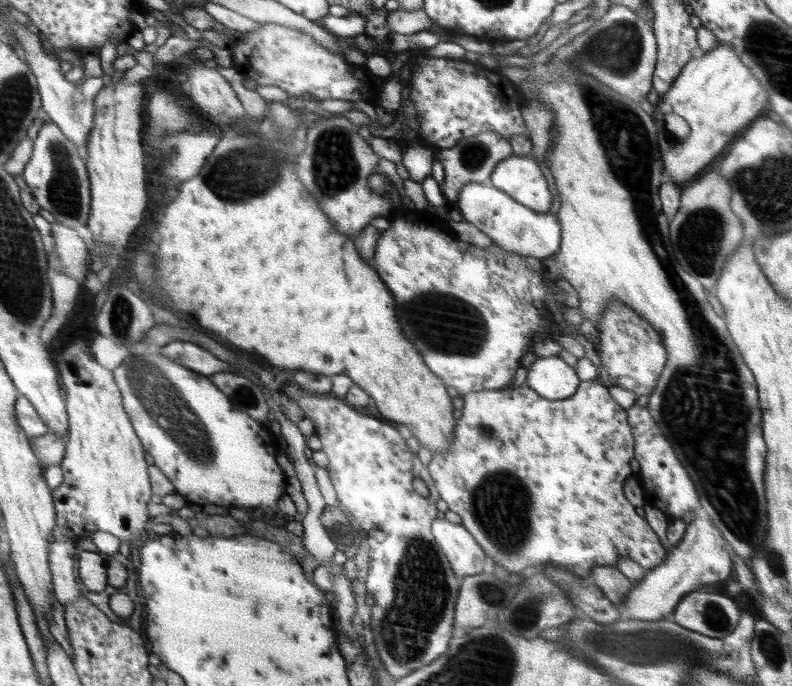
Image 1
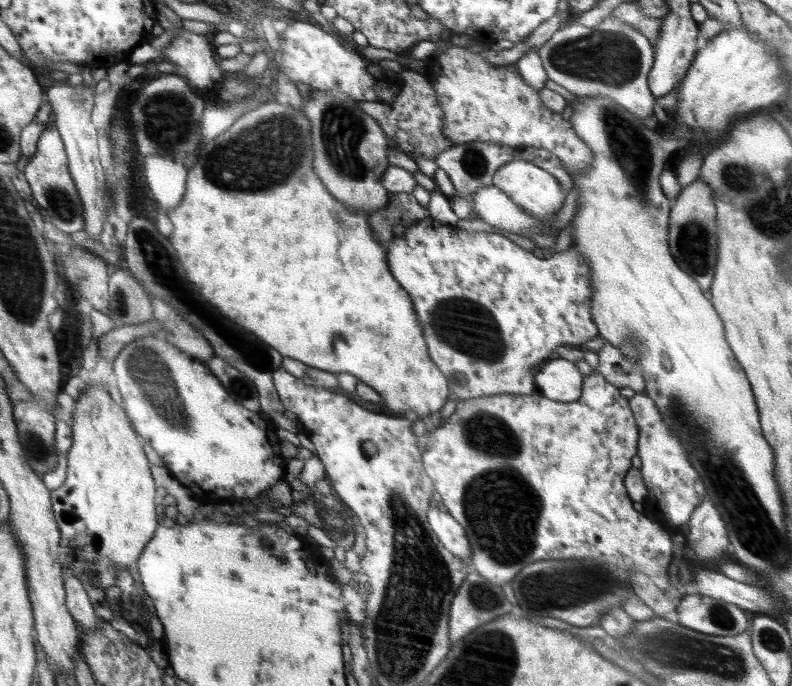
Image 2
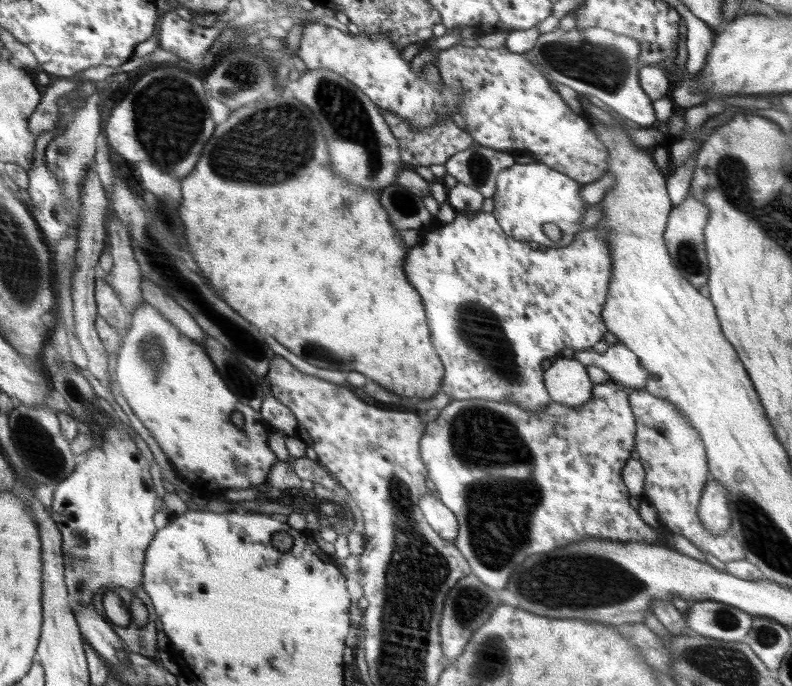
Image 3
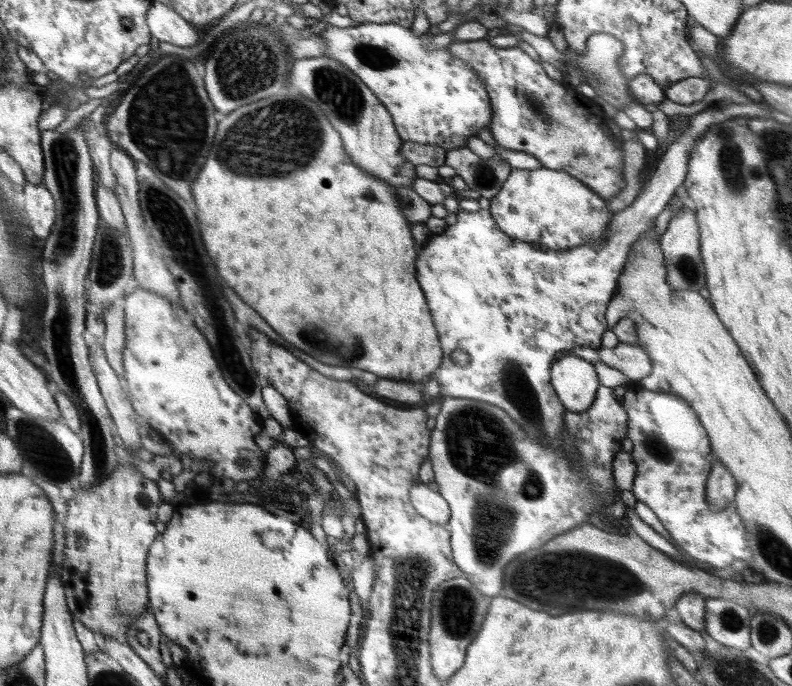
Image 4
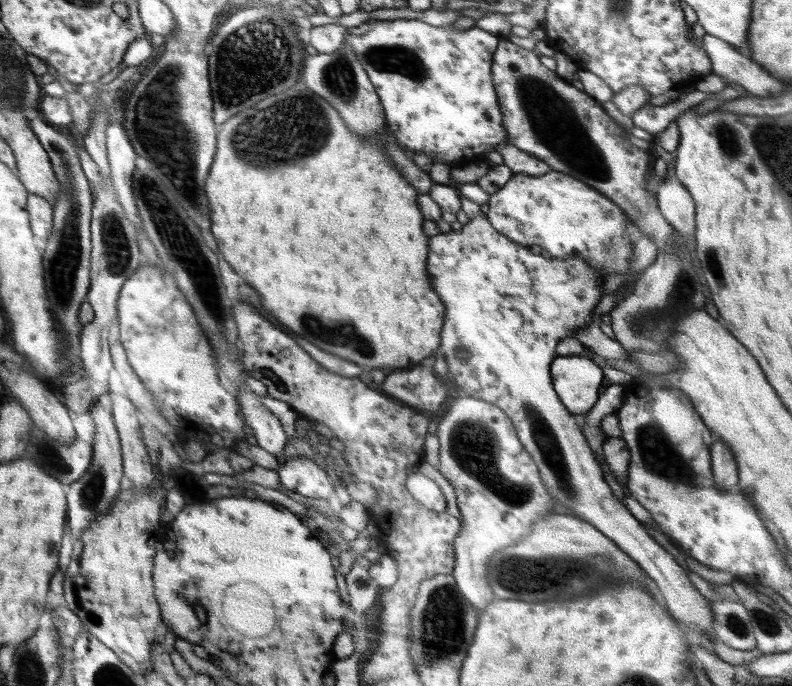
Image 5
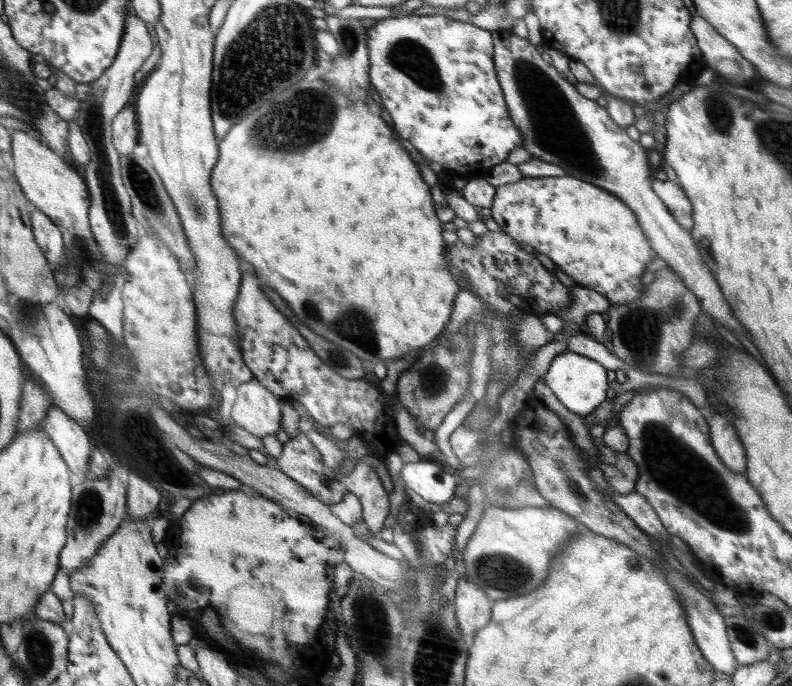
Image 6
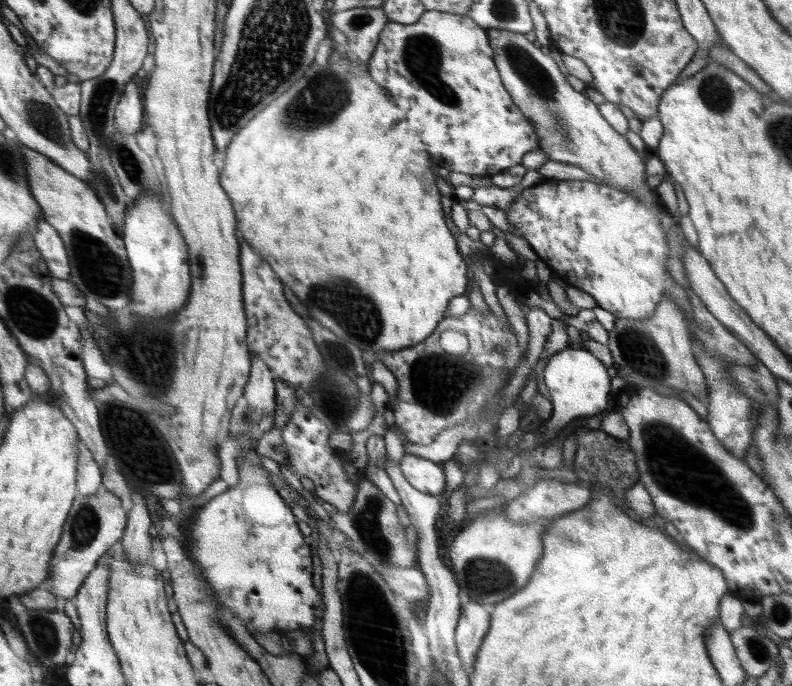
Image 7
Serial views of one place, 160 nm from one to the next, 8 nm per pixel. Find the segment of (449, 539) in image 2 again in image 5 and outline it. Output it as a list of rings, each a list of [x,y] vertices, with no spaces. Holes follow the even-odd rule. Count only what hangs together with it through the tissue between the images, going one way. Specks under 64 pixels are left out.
[[[414,470],[407,476],[405,486],[420,505],[434,512],[446,512],[446,498],[434,480]]]

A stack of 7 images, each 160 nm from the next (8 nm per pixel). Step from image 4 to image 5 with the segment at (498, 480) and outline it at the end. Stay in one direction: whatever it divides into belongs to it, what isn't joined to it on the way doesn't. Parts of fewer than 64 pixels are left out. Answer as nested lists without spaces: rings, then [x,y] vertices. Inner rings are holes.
[[[461,394],[450,403],[448,412],[443,418],[438,419],[438,422],[438,432],[436,432],[440,441],[438,472],[456,491],[456,501],[460,510],[460,520],[462,520],[460,530],[453,542],[456,560],[452,575],[466,602],[480,614],[495,597],[486,573],[486,565],[490,558],[499,550],[512,546],[523,536],[527,536],[535,520],[562,509],[559,502],[552,500],[546,488],[542,486],[538,467],[519,442],[512,422],[494,403]]]

